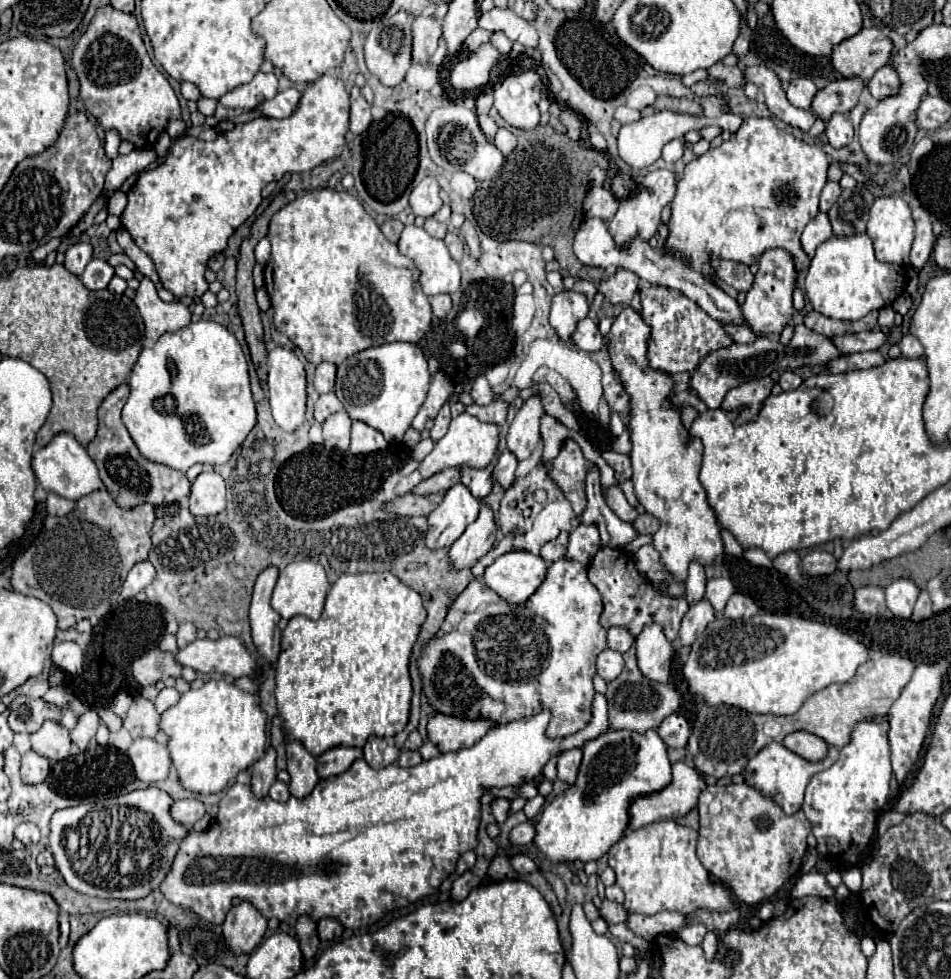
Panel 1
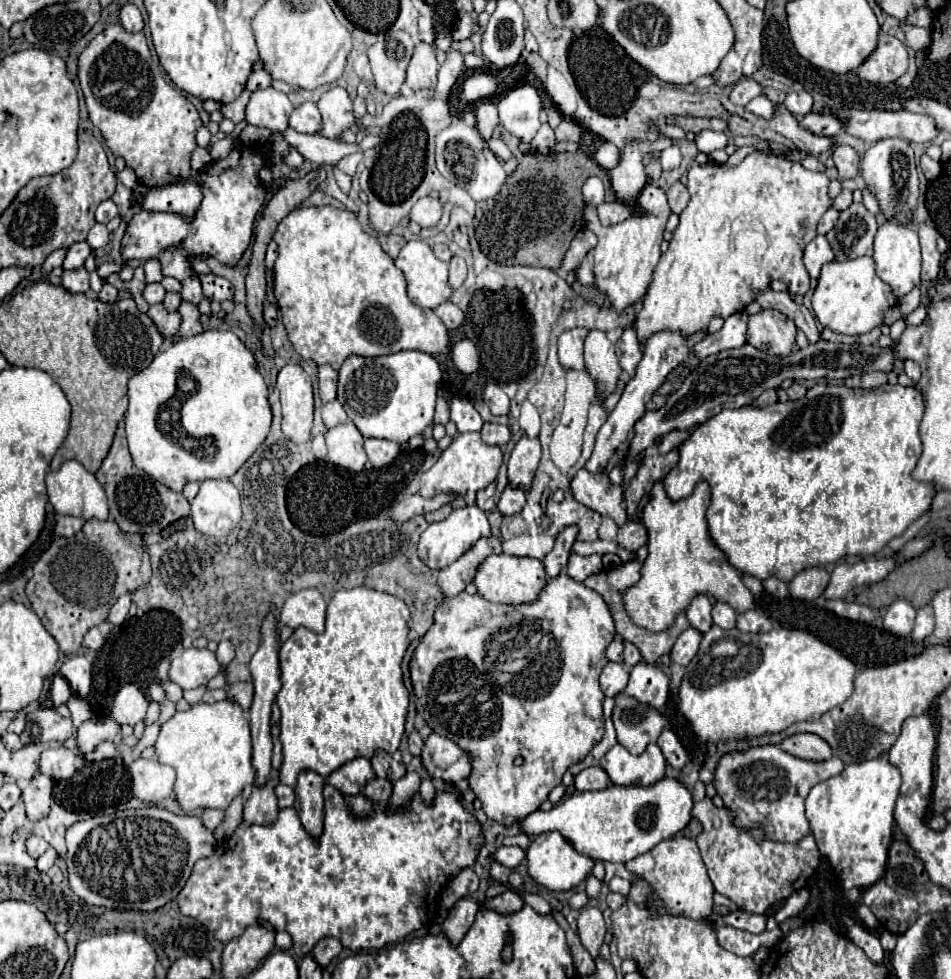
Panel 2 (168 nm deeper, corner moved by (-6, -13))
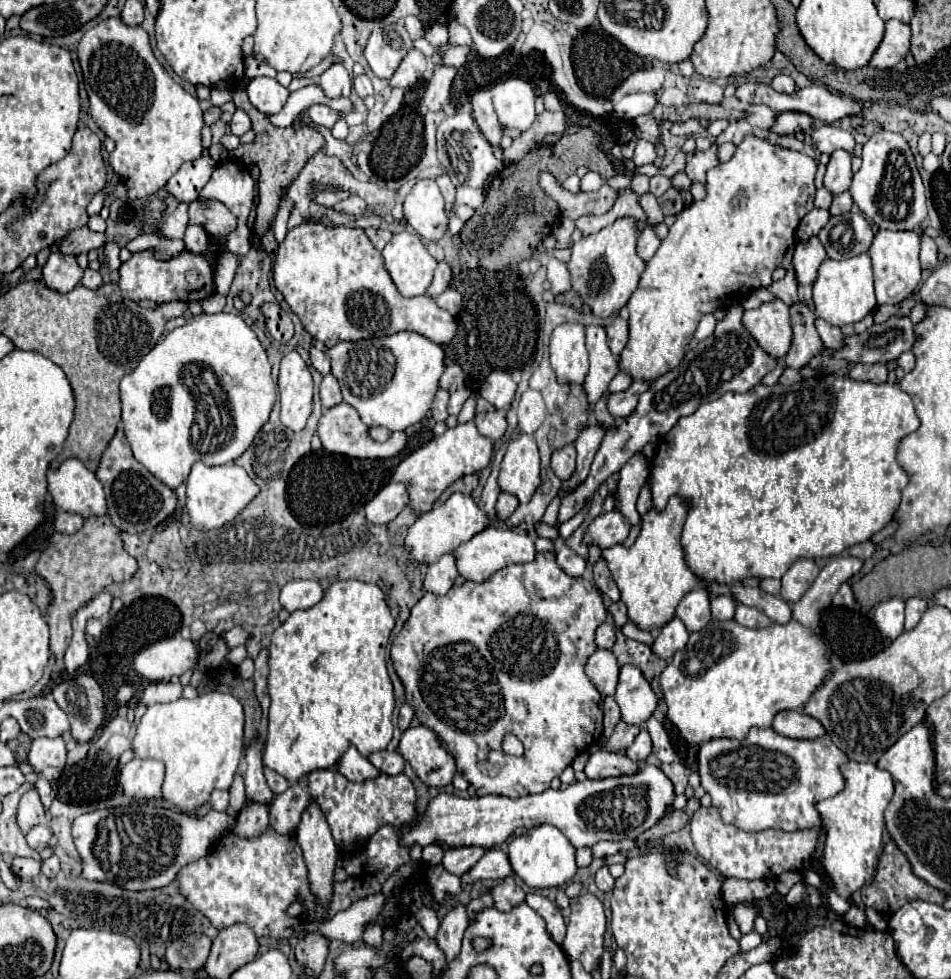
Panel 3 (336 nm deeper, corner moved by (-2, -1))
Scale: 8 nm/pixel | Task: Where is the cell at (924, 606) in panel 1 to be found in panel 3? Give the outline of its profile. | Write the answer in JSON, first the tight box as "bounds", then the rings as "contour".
{"bounds":[904,597,928,631],"contour":[[[912,597],[906,601],[906,625],[904,629],[910,631],[918,625],[918,621],[922,619],[924,611],[928,609],[928,601],[926,599],[920,599],[920,597]]]}

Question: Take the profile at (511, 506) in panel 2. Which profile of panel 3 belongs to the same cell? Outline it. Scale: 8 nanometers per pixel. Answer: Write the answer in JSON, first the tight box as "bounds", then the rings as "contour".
{"bounds":[496,491,518,521],"contour":[[[502,491],[502,493],[498,495],[498,501],[496,501],[496,513],[498,513],[498,519],[506,521],[506,519],[514,513],[516,507],[518,507],[518,499],[516,499],[514,495],[510,495],[510,493],[506,493],[506,491]]]}

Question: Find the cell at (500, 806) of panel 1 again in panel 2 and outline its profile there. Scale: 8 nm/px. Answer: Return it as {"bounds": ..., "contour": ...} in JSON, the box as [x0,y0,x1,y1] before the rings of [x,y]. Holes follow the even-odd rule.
{"bounds":[410,571,616,825],"contour":[[[562,571],[558,577],[550,579],[546,583],[546,587],[540,591],[538,599],[532,603],[496,605],[496,603],[488,603],[478,593],[468,595],[466,591],[462,591],[452,599],[444,599],[436,607],[434,623],[426,631],[426,635],[420,639],[418,647],[414,649],[412,661],[410,661],[410,679],[412,679],[412,687],[414,687],[414,695],[416,695],[416,709],[418,709],[418,715],[424,717],[424,721],[430,725],[430,729],[434,733],[452,739],[468,753],[470,763],[472,763],[472,773],[468,777],[468,785],[476,793],[476,797],[482,801],[482,811],[490,819],[502,823],[502,825],[512,825],[512,823],[520,821],[520,817],[526,817],[528,813],[536,811],[548,799],[548,793],[556,785],[562,783],[562,775],[568,771],[568,767],[578,763],[580,759],[584,759],[590,753],[590,749],[596,743],[600,743],[600,739],[604,735],[604,715],[602,715],[604,693],[600,691],[598,675],[600,675],[602,667],[608,663],[604,649],[614,639],[614,635],[616,635],[614,619],[612,619],[604,599],[596,591],[588,589],[584,583],[572,581],[572,577],[568,577],[566,571]],[[516,755],[524,757],[524,765],[520,765],[520,767],[514,765]]]}

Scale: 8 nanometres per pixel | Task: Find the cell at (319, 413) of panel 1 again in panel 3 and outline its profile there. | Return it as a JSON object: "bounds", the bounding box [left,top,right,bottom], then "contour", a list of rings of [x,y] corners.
{"bounds":[318,375,342,409],"contour":[[[326,375],[322,379],[318,393],[320,393],[320,401],[322,401],[324,409],[330,409],[330,407],[342,403],[342,393],[340,393],[340,387],[338,387],[338,381],[334,375]]]}

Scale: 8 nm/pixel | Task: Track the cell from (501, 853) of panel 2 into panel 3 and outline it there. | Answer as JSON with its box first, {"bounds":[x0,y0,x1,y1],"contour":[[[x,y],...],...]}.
{"bounds":[442,847,488,877],"contour":[[[452,847],[452,849],[448,849],[448,851],[444,853],[442,865],[444,865],[450,873],[462,877],[468,869],[472,869],[472,867],[478,863],[478,859],[480,859],[486,851],[488,851],[488,849],[484,849],[484,847]]]}

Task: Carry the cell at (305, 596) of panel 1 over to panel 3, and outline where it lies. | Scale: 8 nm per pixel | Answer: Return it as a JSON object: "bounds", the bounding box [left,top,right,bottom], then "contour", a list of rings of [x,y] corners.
{"bounds":[280,581,324,611],"contour":[[[290,581],[280,591],[280,605],[286,611],[298,611],[298,609],[310,609],[322,599],[324,591],[316,581]]]}

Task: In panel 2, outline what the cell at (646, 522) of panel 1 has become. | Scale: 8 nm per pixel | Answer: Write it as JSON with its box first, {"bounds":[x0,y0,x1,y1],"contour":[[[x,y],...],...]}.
{"bounds":[616,521,648,551],"contour":[[[626,521],[620,529],[618,529],[618,537],[616,543],[628,551],[638,551],[638,547],[642,547],[648,541],[646,537],[646,529],[642,523],[636,521]]]}

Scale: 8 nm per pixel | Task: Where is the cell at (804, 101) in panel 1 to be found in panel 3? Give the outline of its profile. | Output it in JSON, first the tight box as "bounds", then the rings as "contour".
{"bounds":[772,75,798,93],"contour":[[[778,75],[778,77],[772,79],[772,89],[778,91],[778,93],[794,93],[798,87],[796,87],[796,83],[794,83],[792,77]]]}

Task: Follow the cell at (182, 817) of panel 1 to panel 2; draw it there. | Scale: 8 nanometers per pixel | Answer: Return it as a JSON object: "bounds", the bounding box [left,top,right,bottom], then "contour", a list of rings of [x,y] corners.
{"bounds":[202,809,224,831],"contour":[[[204,809],[204,813],[202,813],[204,825],[208,825],[208,829],[212,829],[212,831],[222,823],[222,819],[224,819],[224,811],[220,811],[220,809]]]}

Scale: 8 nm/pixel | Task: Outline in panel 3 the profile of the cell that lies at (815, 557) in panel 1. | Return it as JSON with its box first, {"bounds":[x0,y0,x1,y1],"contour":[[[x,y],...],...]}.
{"bounds":[782,559,820,603],"contour":[[[796,559],[794,565],[782,577],[782,599],[788,603],[796,603],[818,577],[820,567],[814,559]]]}

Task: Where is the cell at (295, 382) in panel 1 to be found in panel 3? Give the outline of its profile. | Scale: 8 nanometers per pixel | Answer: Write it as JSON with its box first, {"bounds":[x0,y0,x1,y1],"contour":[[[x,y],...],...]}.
{"bounds":[278,351,312,431],"contour":[[[296,351],[284,355],[280,363],[278,391],[280,421],[292,431],[302,431],[312,413],[312,375]]]}

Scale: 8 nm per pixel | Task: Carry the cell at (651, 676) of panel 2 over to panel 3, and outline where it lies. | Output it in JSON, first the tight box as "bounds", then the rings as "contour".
{"bounds":[614,665,658,725],"contour":[[[624,665],[620,669],[618,689],[614,695],[622,711],[622,721],[644,725],[644,721],[654,713],[658,697],[650,687],[650,681],[636,665]]]}

